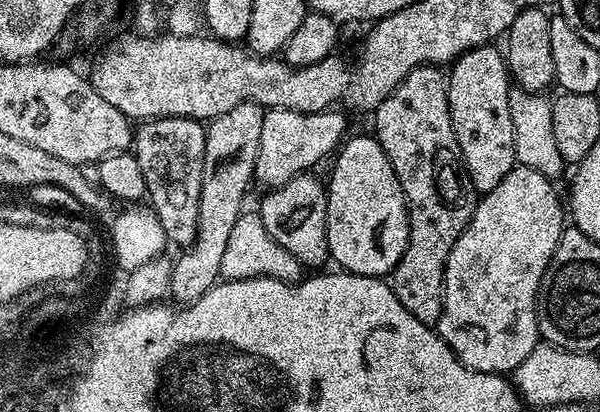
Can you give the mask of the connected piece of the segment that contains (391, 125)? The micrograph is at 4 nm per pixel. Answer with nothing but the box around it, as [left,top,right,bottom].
[374,65,478,328]

